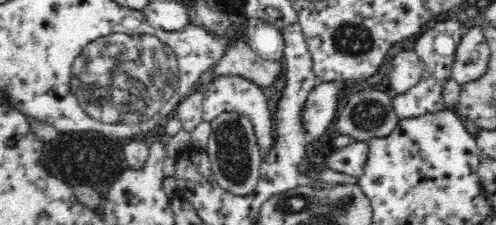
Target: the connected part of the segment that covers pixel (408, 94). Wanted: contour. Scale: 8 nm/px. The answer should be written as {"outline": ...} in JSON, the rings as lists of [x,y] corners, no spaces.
{"outline":[[[456,19],[438,21],[432,28],[418,35],[414,50],[418,58],[422,61],[424,72],[422,78],[416,86],[404,92],[404,94],[393,95],[394,113],[399,120],[412,119],[429,113],[438,113],[446,110],[442,100],[442,86],[452,76],[452,63],[454,62],[454,52],[460,42],[460,36],[466,29],[460,27],[460,22]]]}

